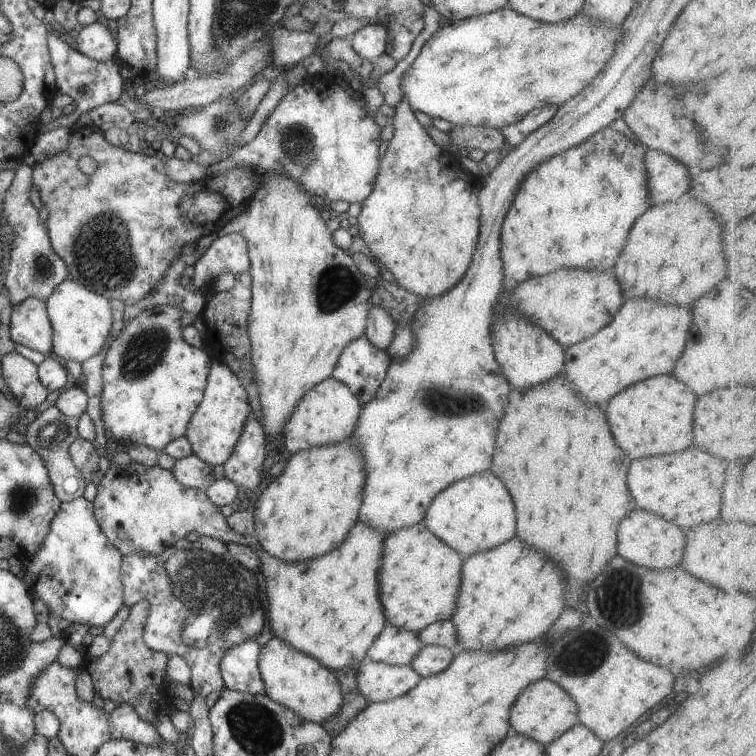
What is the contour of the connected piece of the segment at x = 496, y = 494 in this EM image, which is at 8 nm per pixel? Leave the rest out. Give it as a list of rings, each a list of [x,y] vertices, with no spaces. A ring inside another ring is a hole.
[[[489,470],[473,473],[440,490],[429,503],[421,522],[461,556],[493,548],[515,534],[515,511],[503,483]]]

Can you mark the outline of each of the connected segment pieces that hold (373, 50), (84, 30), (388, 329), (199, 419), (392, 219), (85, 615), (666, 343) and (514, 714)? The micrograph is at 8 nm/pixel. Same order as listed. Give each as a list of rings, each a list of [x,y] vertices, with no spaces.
[[[368,24],[354,32],[351,36],[351,48],[363,60],[371,61],[385,52],[386,28],[379,24]]]
[[[97,21],[82,26],[77,38],[71,43],[81,54],[97,62],[114,59],[116,40],[109,29]]]
[[[372,305],[368,310],[364,335],[379,350],[385,351],[394,335],[395,319],[380,307]]]
[[[212,359],[201,402],[186,424],[184,436],[190,442],[192,454],[197,455],[212,467],[215,464],[223,464],[231,456],[250,410],[246,390],[239,379],[231,372],[228,365]]]
[[[405,98],[392,116],[393,133],[380,157],[371,194],[360,204],[356,230],[374,258],[392,273],[398,286],[417,297],[430,299],[447,292],[467,270],[478,239],[478,192],[481,177],[460,167],[458,154],[444,151],[433,143],[413,114]]]
[[[83,497],[71,499],[69,502],[61,503],[55,516],[49,525],[48,533],[41,543],[40,549],[36,550],[29,558],[21,561],[22,569],[24,571],[23,582],[28,588],[30,595],[35,594],[37,598],[41,599],[48,608],[49,615],[68,620],[70,624],[78,622],[79,624],[86,624],[89,626],[102,626],[104,627],[115,616],[115,613],[123,605],[122,601],[122,586],[120,581],[120,562],[122,554],[107,540],[107,537],[101,532],[95,517],[93,516],[93,505],[91,501],[85,500]]]
[[[653,298],[627,300],[605,326],[564,349],[563,374],[585,402],[605,408],[613,394],[630,384],[671,372],[685,346],[689,324],[689,306],[671,306]]]
[[[547,677],[530,682],[516,696],[509,711],[511,732],[519,733],[524,737],[532,738],[546,746],[555,738],[559,738],[568,728],[577,724],[577,709],[575,701]]]

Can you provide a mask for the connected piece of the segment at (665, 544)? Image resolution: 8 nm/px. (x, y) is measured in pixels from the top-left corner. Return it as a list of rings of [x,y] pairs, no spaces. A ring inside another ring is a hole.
[[[631,510],[625,514],[625,518],[619,522],[617,528],[617,554],[625,558],[627,562],[633,562],[637,566],[645,568],[673,568],[679,564],[683,554],[685,536],[679,526],[673,522],[667,522],[659,518],[657,514],[651,514],[647,510]]]

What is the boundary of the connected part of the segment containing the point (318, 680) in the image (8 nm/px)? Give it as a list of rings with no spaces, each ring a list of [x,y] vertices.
[[[273,635],[263,646],[260,647],[258,671],[260,680],[264,686],[264,693],[275,702],[282,704],[284,707],[291,709],[300,719],[320,724],[322,720],[335,714],[336,710],[342,703],[340,693],[340,684],[333,671],[320,665],[312,656],[292,649],[292,646],[286,645],[279,637]]]

